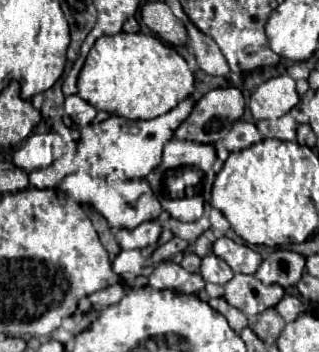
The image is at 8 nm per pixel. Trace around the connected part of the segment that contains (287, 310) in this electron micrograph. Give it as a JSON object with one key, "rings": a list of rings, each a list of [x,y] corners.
{"rings":[[[285,295],[285,297],[277,303],[275,309],[277,309],[277,313],[281,315],[281,319],[283,319],[285,323],[289,323],[289,321],[297,319],[297,317],[303,313],[303,303],[301,303],[301,299],[295,297],[295,295]]]}

